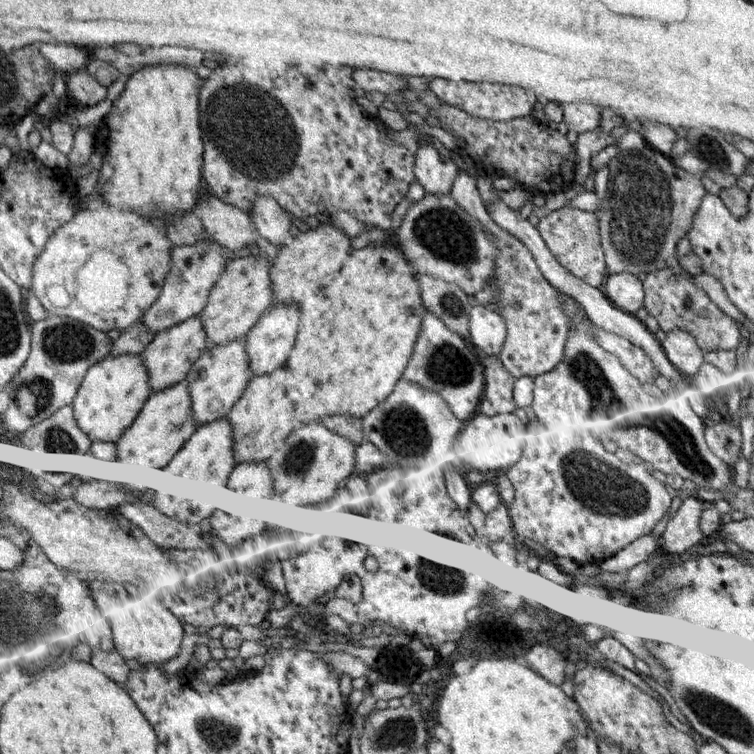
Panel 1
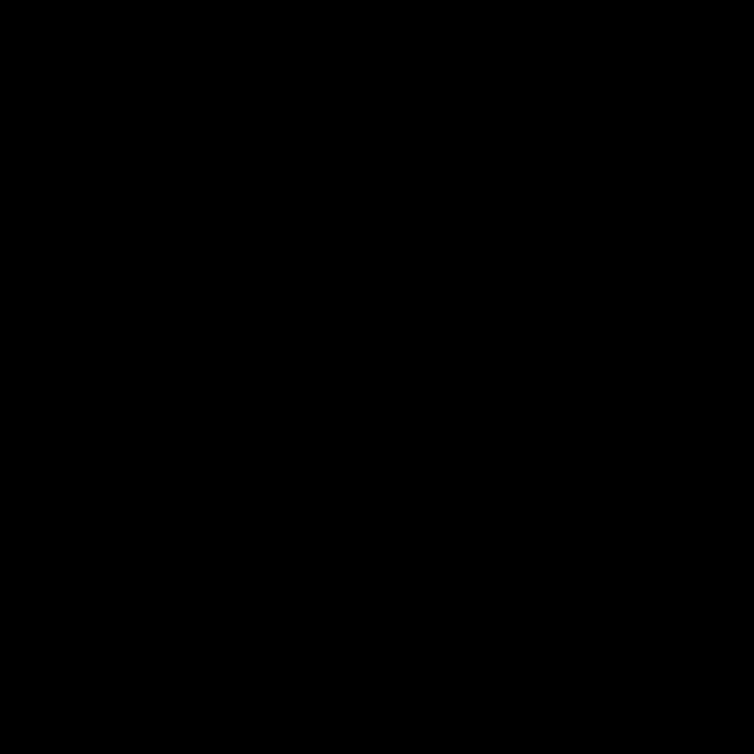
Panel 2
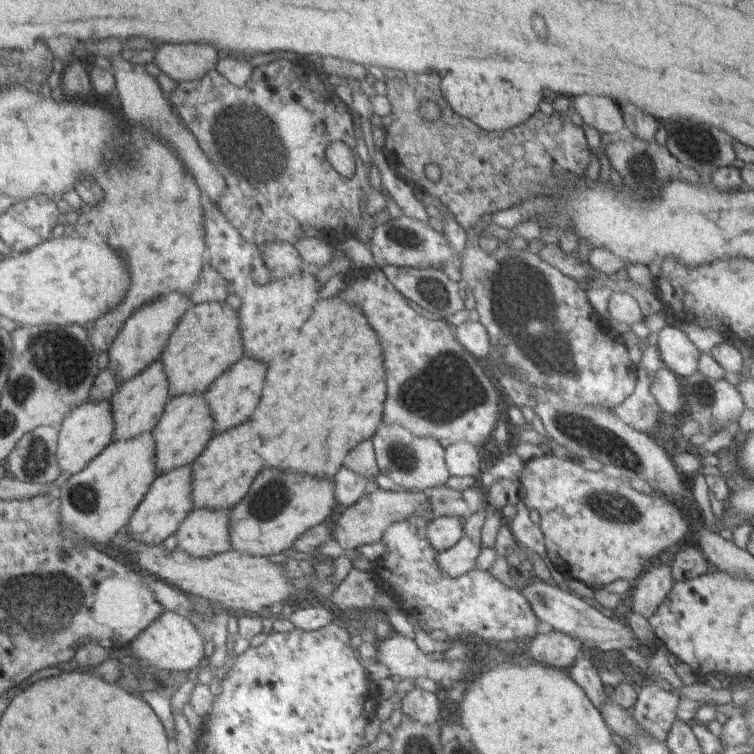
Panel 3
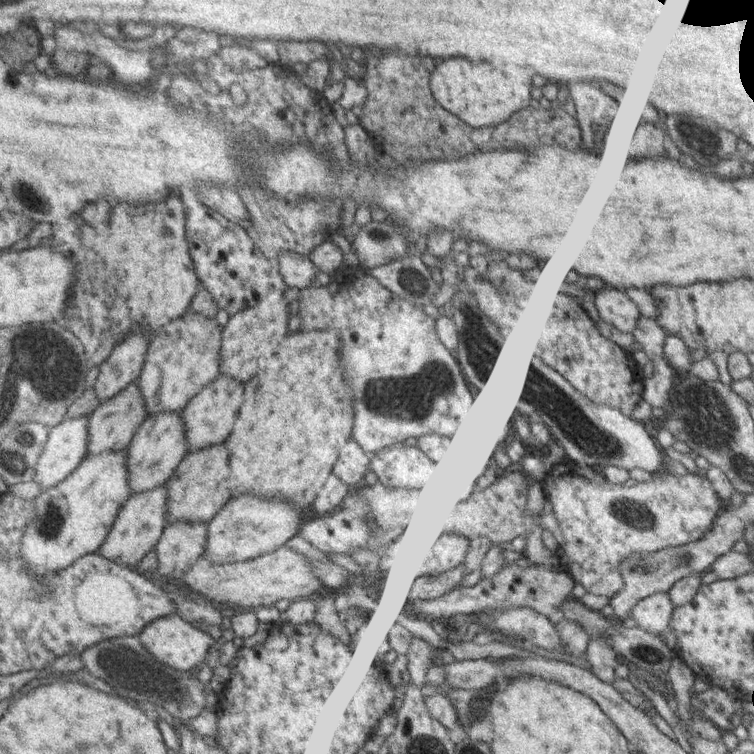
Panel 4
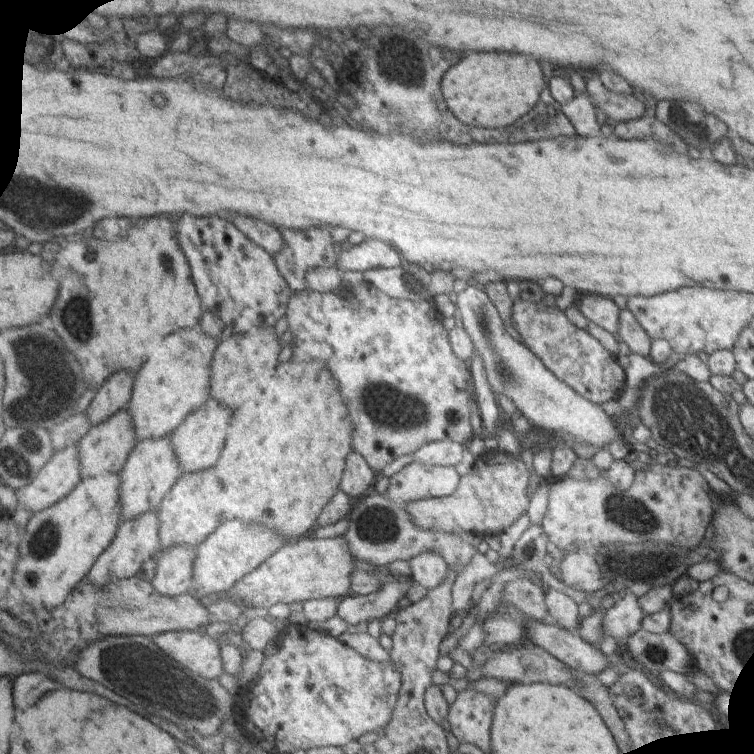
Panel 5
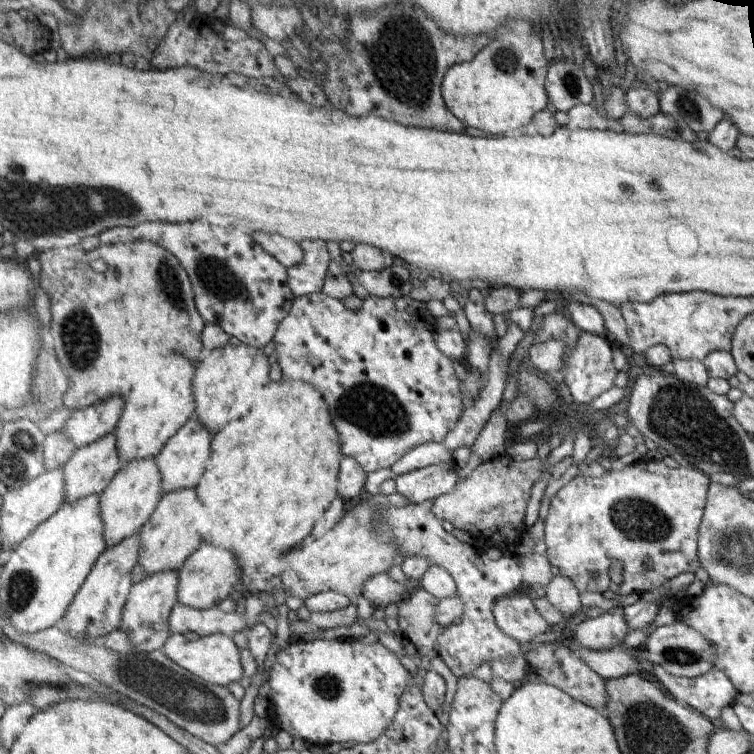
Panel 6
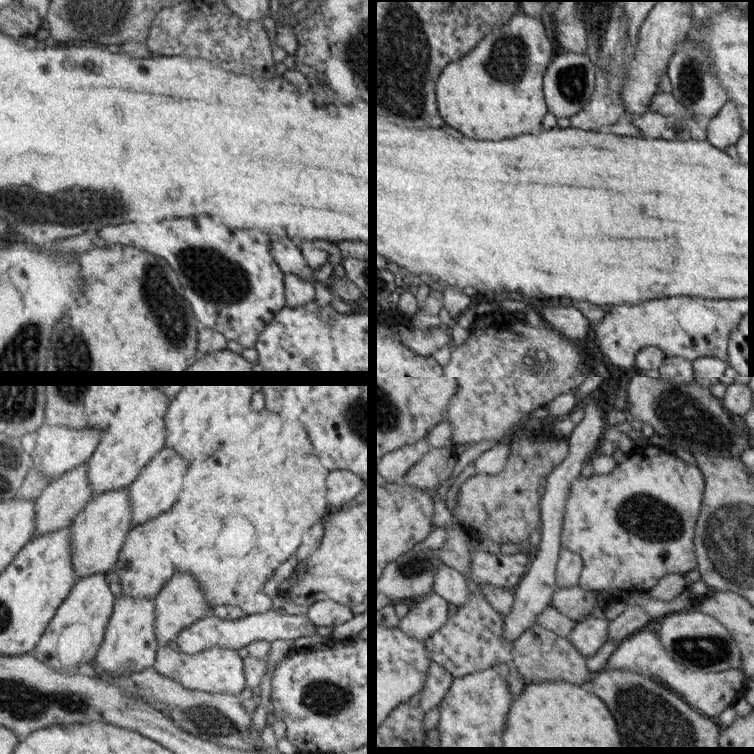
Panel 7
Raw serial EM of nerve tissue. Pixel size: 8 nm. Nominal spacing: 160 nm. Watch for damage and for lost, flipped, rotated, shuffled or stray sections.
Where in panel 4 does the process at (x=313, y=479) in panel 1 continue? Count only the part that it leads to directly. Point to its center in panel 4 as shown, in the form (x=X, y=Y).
(x=250, y=526)

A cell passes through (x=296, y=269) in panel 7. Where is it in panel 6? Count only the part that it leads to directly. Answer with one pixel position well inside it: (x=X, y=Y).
(x=288, y=251)

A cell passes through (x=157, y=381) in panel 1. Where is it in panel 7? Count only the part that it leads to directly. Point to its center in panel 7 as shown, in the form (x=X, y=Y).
(x=63, y=500)

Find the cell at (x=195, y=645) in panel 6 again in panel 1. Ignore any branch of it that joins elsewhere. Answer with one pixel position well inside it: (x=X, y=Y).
(x=145, y=630)

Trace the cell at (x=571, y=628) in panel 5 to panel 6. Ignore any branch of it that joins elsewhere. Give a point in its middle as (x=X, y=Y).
(x=564, y=594)

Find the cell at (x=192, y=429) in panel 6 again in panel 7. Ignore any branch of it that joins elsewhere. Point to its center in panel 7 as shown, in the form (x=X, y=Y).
(x=154, y=494)

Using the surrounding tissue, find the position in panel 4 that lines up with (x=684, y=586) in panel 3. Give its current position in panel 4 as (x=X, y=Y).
(x=696, y=591)

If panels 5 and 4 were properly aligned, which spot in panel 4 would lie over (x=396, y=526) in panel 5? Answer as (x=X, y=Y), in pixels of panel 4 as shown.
(x=384, y=521)

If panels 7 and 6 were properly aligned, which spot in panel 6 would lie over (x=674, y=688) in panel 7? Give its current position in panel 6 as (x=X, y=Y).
(x=674, y=695)

